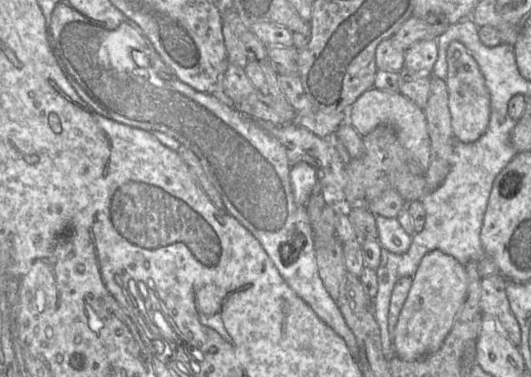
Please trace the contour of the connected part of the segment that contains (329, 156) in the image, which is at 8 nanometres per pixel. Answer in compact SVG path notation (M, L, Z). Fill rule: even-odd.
M256 120L258 124L271 136L276 138L285 148L288 160L292 166L292 183L301 180L298 177L297 165L306 163L314 167L317 173L318 182L315 186L320 191L326 205L341 205L345 200L346 187L346 165L342 162L340 155L331 139L319 137L306 128L295 123L285 125L274 124L264 120Z

